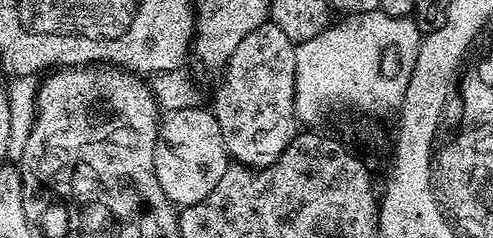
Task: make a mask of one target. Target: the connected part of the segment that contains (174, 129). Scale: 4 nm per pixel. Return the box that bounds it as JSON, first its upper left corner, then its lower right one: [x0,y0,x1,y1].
[154,107,230,207]

